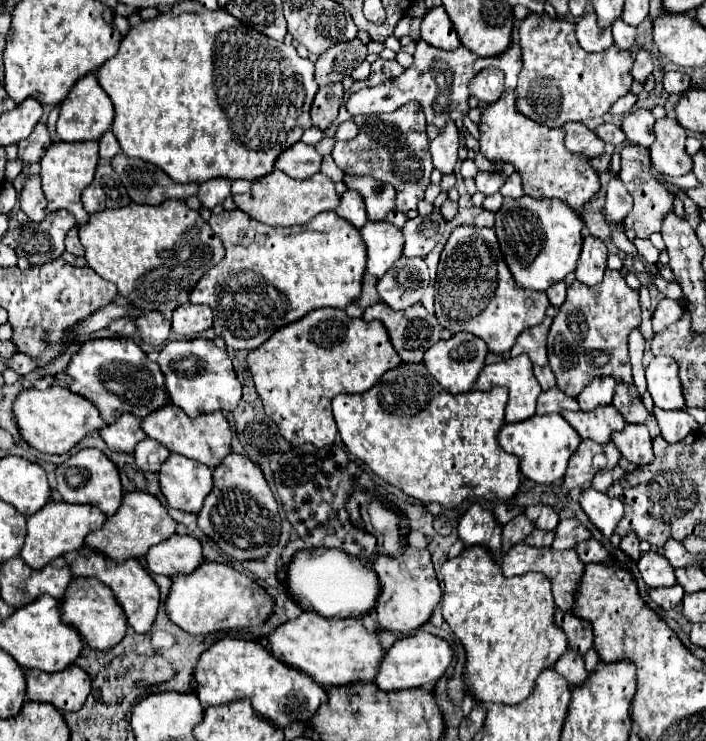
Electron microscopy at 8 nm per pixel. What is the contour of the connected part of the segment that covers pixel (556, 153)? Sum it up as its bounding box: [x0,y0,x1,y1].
[481,90,599,214]

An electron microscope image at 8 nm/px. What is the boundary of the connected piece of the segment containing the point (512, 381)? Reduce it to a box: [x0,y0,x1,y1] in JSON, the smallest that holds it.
[477,354,541,422]

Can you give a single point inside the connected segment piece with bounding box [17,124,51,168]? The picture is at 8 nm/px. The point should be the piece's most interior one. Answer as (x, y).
(30, 150)

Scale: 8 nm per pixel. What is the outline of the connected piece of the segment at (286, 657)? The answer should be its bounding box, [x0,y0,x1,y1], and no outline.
[267,612,383,688]

